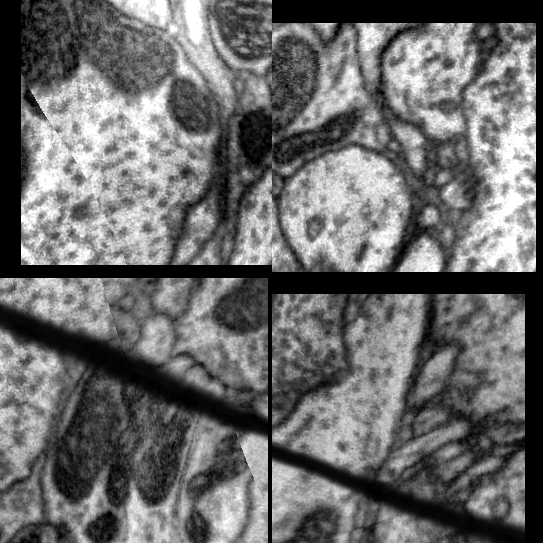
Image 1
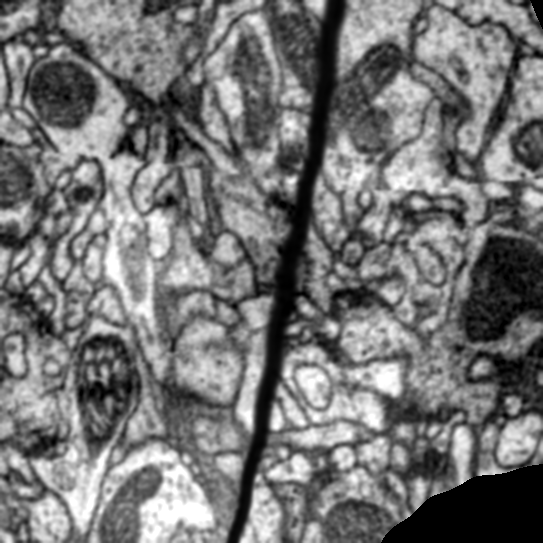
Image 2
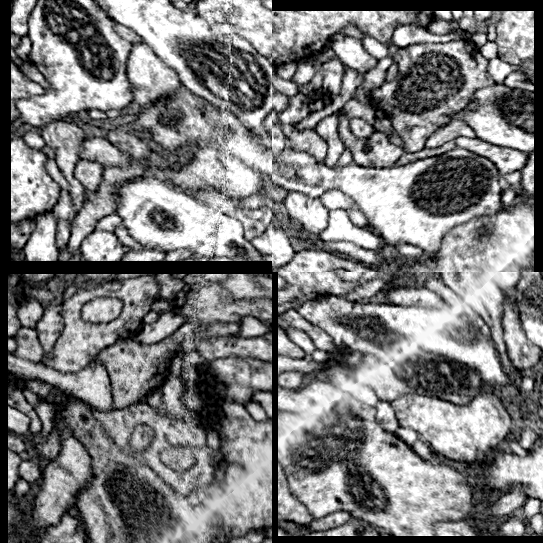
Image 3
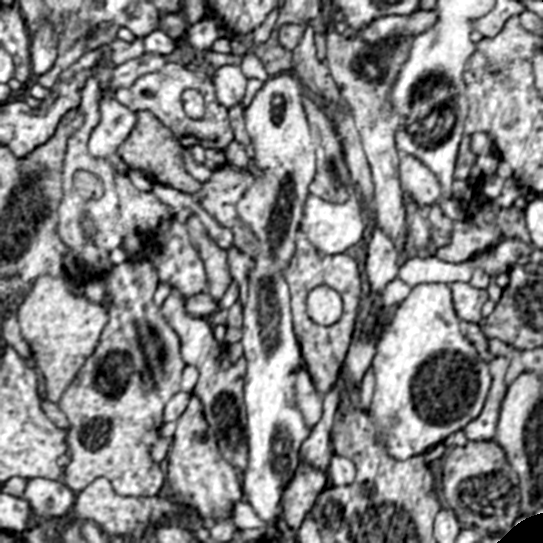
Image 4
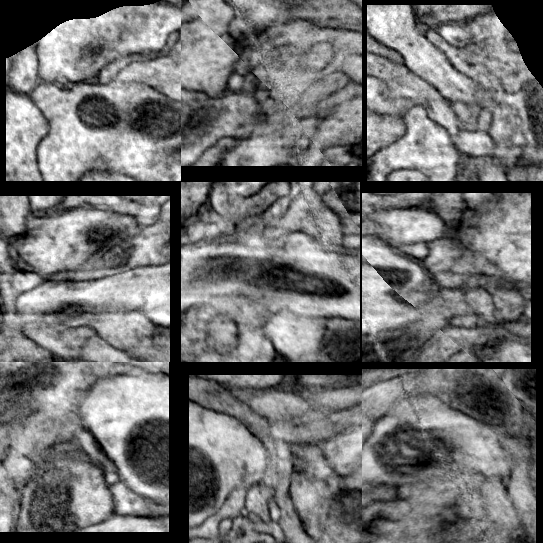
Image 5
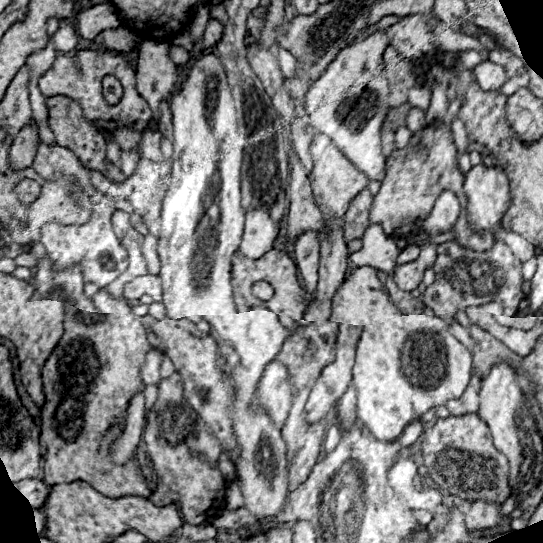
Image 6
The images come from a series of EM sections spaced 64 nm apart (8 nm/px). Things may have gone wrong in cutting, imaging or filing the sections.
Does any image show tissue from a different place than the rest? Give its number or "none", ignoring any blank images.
1

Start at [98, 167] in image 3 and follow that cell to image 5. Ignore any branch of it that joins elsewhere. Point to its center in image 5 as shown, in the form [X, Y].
[477, 298]

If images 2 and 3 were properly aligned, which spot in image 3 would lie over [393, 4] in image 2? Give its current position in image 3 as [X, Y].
[425, 531]

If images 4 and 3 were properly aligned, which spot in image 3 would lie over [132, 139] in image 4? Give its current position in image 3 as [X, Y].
[114, 379]

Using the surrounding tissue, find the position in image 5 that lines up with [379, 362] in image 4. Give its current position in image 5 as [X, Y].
[195, 409]

